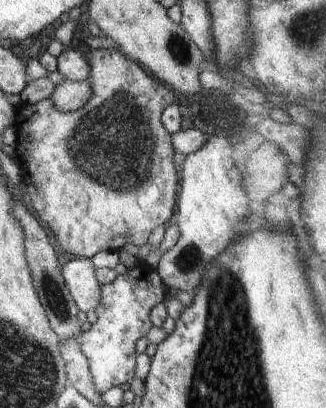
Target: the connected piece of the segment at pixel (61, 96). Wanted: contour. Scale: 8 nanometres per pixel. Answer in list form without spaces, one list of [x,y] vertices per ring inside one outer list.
[[[63,79],[57,86],[50,98],[57,109],[62,112],[74,112],[81,109],[91,97],[90,83],[72,82]]]

